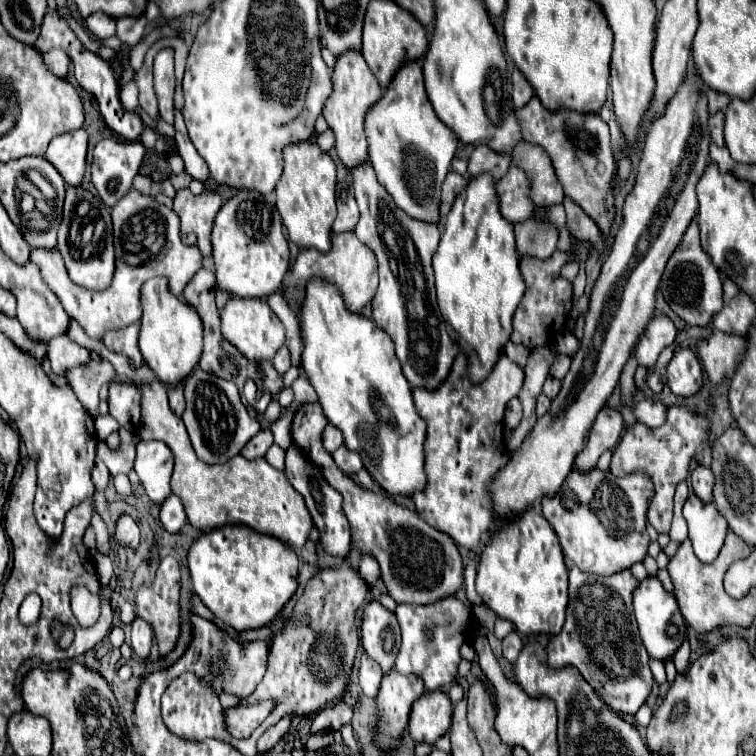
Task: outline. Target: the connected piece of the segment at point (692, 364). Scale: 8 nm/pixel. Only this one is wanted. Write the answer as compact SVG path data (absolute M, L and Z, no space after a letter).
M680 349L666 365L666 385L674 395L690 397L704 385L702 365L692 349Z

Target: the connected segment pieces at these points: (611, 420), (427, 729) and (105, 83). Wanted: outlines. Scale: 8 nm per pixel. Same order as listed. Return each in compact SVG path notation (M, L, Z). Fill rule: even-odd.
M604 407L598 413L598 419L590 431L588 443L586 447L580 451L580 455L574 461L574 467L580 471L588 471L596 467L598 457L604 451L610 451L616 447L616 443L620 441L624 431L624 419L622 413L612 409L612 407Z
M426 691L412 703L408 733L416 743L434 745L450 727L452 701L446 691Z
M88 51L88 77L78 77L80 85L96 95L98 109L108 123L108 127L122 135L124 139L136 141L144 129L142 119L136 113L130 113L124 109L120 101L120 87L116 77L112 75L112 69L106 61L102 61L98 55Z

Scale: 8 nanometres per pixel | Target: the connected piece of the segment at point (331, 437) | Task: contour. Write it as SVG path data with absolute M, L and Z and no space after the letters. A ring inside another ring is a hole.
M326 425L324 433L322 433L322 441L324 441L326 451L330 451L330 453L334 453L338 447L344 445L344 437L342 437L340 429L336 429L334 425Z

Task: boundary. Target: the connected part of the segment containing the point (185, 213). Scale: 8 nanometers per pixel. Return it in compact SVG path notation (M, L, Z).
M216 185L204 189L200 195L190 193L188 189L180 189L174 197L174 211L182 219L182 237L190 233L196 235L196 247L204 257L212 255L210 233L214 225L214 217L224 205L222 195L216 191Z

